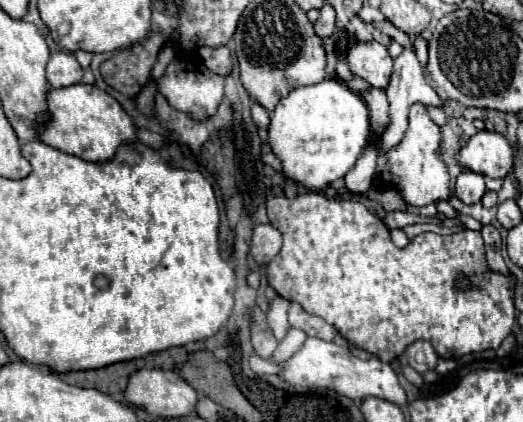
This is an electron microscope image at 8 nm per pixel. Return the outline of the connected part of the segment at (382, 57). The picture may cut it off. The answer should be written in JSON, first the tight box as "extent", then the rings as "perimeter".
{"extent":[345,43,393,89],"perimeter":[[[357,43],[349,49],[345,61],[357,77],[363,77],[373,87],[385,89],[385,85],[389,85],[389,77],[393,73],[393,59],[387,47],[383,47],[381,43]]]}

